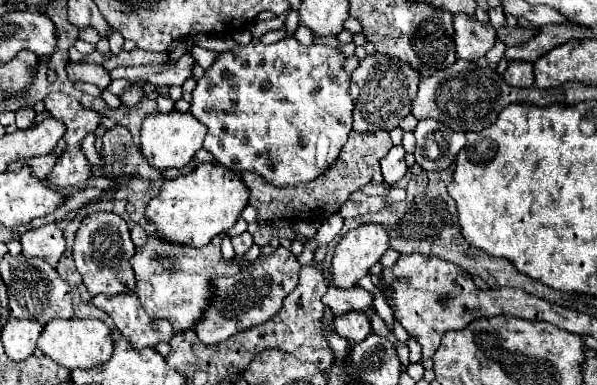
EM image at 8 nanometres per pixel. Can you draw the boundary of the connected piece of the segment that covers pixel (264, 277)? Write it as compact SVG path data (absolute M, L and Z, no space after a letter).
M269 245L261 247L261 255L247 271L237 273L235 277L229 277L229 279L215 279L215 285L217 285L215 297L207 313L195 327L197 337L205 345L215 345L239 331L265 323L267 319L277 315L285 295L289 295L289 291L295 289L299 271L301 271L301 263L289 249L283 249L283 247L273 249Z

